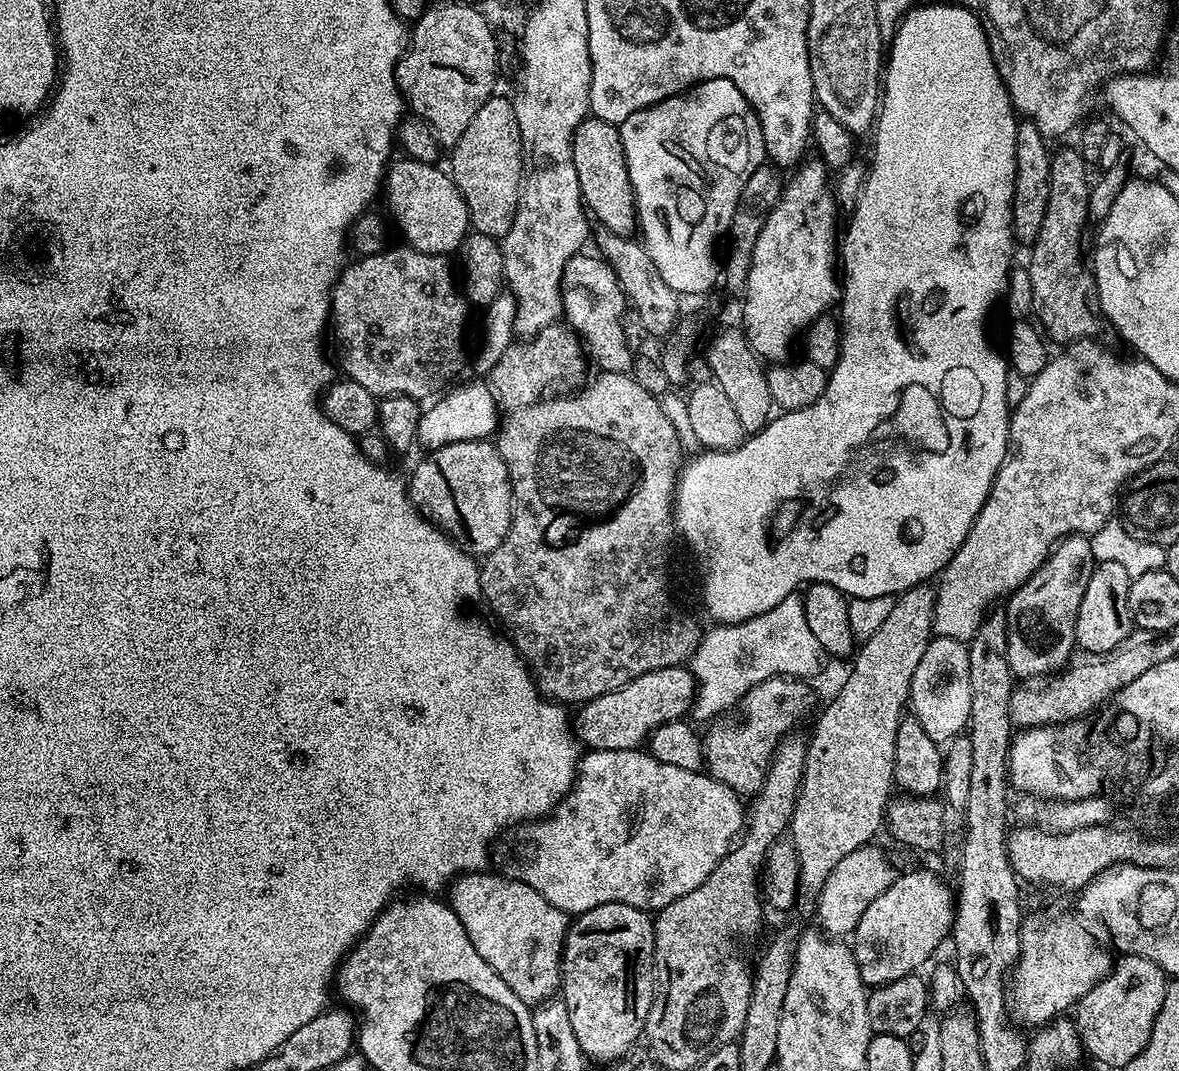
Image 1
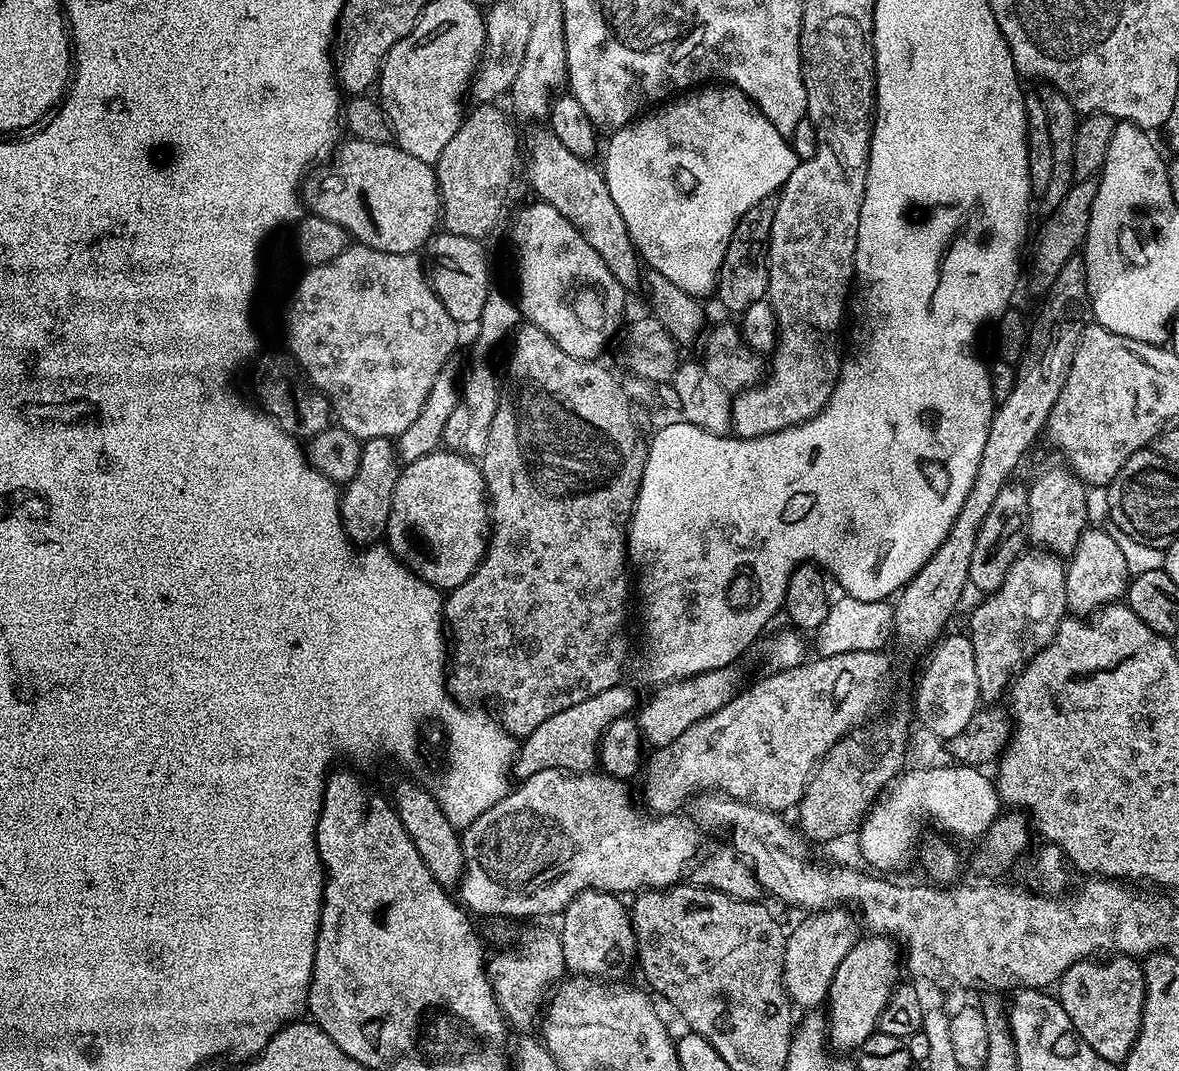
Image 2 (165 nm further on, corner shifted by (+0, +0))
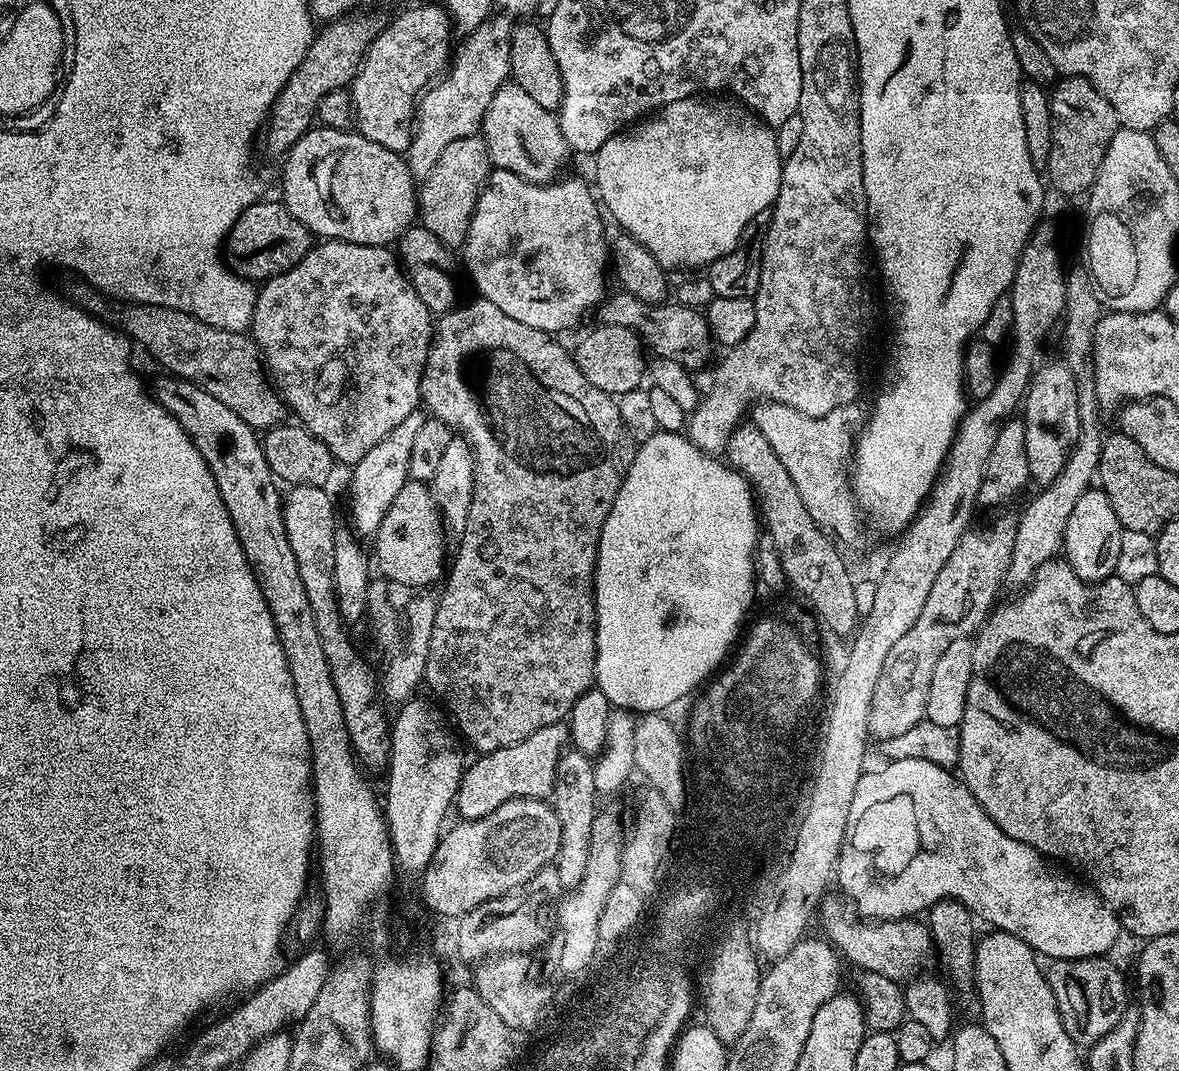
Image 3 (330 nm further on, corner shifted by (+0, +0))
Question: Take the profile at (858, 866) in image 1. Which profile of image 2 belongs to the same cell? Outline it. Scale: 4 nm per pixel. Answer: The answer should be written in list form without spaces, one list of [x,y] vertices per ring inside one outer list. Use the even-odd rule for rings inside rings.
[[[833,906],[813,911],[796,929],[787,933],[788,941],[784,951],[784,985],[793,1005],[797,1009],[815,1009],[828,997],[834,974],[842,958],[856,945],[858,933],[852,916],[844,906]]]

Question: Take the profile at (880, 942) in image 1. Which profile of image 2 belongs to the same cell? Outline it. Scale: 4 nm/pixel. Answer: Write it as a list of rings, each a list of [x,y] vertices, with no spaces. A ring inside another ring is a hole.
[[[872,934],[867,938],[869,940],[857,939],[856,945],[848,951],[846,958],[842,958],[832,985],[828,987],[826,1019],[828,1042],[833,1049],[859,1049],[860,1045],[866,1042],[866,1038],[870,1038],[873,1032],[877,1031],[882,1010],[886,1010],[886,1002],[890,1002],[892,991],[901,979],[897,945],[884,934]]]

